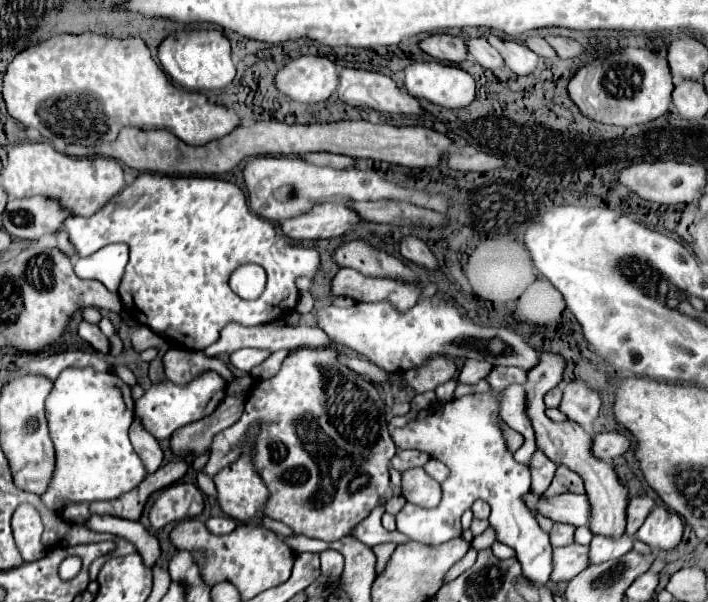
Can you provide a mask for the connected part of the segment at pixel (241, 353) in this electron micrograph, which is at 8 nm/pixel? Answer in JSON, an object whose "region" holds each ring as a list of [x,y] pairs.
{"region":[[[240,349],[230,355],[229,363],[241,372],[251,372],[251,368],[261,364],[269,356],[270,353],[266,350]]]}

